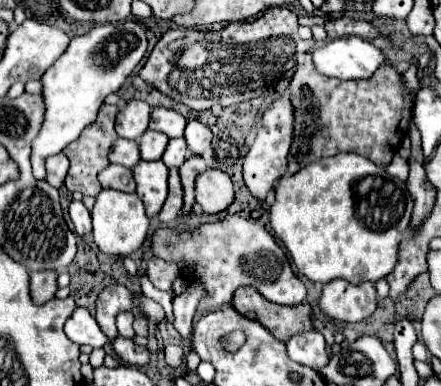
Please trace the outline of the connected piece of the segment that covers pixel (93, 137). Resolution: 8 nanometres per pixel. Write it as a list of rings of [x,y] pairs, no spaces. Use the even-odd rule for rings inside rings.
[[[101,105],[99,113],[97,113],[97,119],[95,119],[91,125],[87,125],[87,127],[81,131],[81,135],[79,135],[73,143],[69,143],[69,145],[63,149],[63,153],[65,153],[65,155],[69,157],[69,161],[71,161],[69,173],[67,173],[67,177],[65,177],[65,187],[67,187],[71,193],[73,193],[73,191],[81,191],[83,195],[93,195],[93,197],[95,197],[95,195],[101,191],[101,183],[97,181],[97,173],[109,165],[107,155],[109,155],[111,145],[113,145],[115,139],[117,139],[117,133],[115,133],[115,129],[113,129],[117,111],[119,111],[117,105]]]

